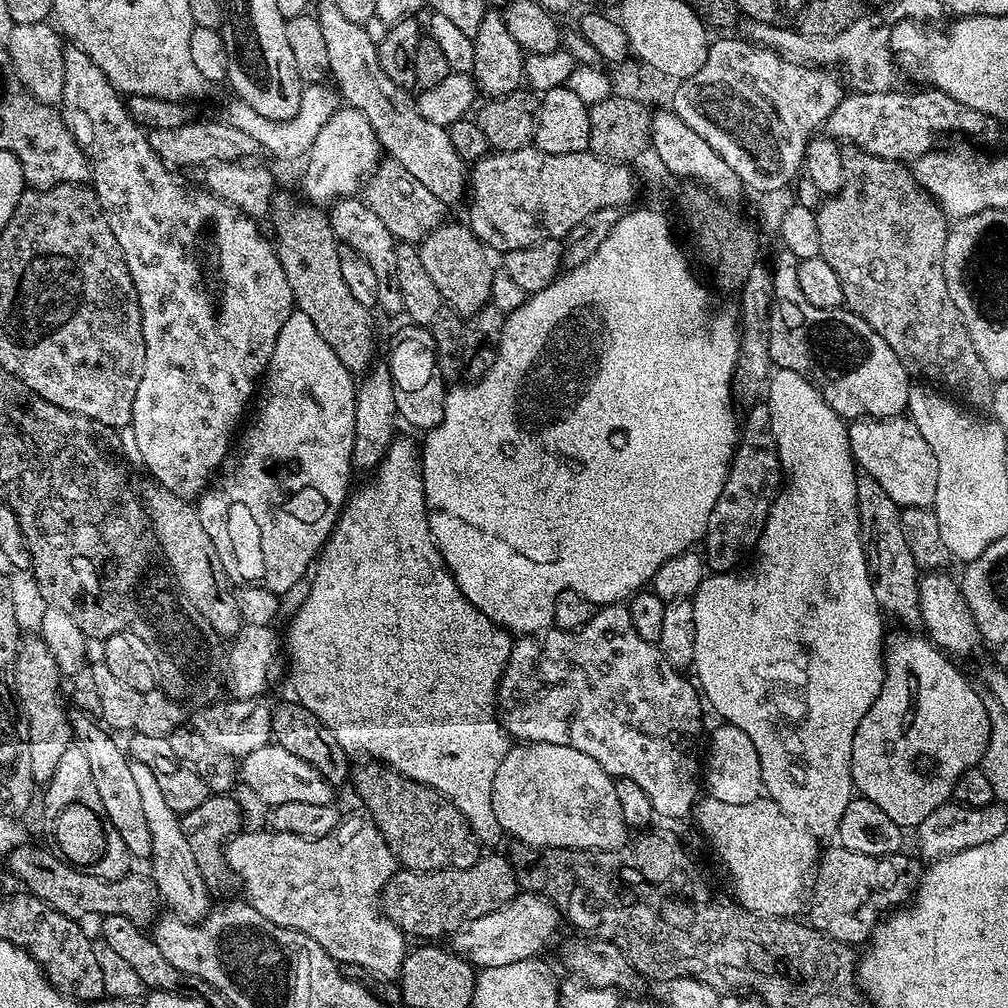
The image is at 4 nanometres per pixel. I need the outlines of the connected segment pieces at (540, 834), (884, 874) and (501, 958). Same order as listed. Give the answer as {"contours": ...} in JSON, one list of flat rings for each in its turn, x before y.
{"contours":[[[550,742,517,743,509,747,498,774,494,774,492,787,492,805,494,818,498,818,501,833,513,836,516,840,528,844,529,849,545,848,582,848,593,852,609,852,615,848,624,848,624,839,630,835,628,824,622,818,622,809,618,807,616,780,609,776,590,754,574,750,570,746,554,746]],[[825,847,820,853,806,900,807,923,843,944,863,945,873,935,878,923,876,912,891,913,907,905,916,894,922,864,915,855,904,855,899,851,891,852,889,856,867,856,849,848]],[[524,892,505,908,499,908,461,928,451,937,450,948,480,970,508,966,524,959,537,959,541,955,540,951,555,938,560,924,562,925,560,911,550,901,534,892]]]}

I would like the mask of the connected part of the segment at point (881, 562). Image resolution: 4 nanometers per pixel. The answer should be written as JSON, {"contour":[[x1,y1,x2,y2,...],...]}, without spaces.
{"contour":[[860,474,856,477,856,509,860,540,864,543,864,553,868,563,870,582,874,598,881,612,897,620,897,625,908,630,921,627,920,618,920,577,922,572,917,568,910,549,906,546,900,521,901,507,874,482,874,478]]}

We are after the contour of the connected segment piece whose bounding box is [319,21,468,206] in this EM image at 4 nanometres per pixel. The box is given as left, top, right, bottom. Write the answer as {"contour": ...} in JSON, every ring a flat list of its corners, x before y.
{"contour":[[345,21,338,26,319,27,324,45,325,65,334,78,335,89,339,97,345,99,344,102,355,110,358,110,367,119,376,140,381,149,389,156,403,172,406,172,414,180,421,182,426,190,434,194,446,206,452,206,455,196,463,197,468,186,468,164,461,159,454,150,451,131,448,128,440,127,437,123,432,123,426,118,422,118,417,105,412,101,405,100,405,91,400,89,382,73,381,64,377,60,376,44,370,40,363,25,352,24]]}

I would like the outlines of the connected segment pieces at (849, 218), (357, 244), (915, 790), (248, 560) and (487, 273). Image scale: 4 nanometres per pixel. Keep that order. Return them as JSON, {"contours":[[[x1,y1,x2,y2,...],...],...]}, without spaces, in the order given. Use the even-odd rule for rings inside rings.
{"contours":[[[851,146,845,147,842,155,844,158,844,185,842,190,836,196,827,197,820,207,816,209,815,213,818,239,821,242,819,255,826,262,830,262,830,270,834,270,834,274,838,274,838,282,842,282,844,304,848,311,855,316,861,316,873,330,878,334,882,334,882,338,886,338,890,350,894,350,894,354,898,354,898,362,902,362,902,366,908,371,909,377,917,378,916,376,921,376,924,379,921,381,951,394,961,405,967,406,969,409,991,409,996,384,990,378,982,358,978,358,978,350,974,350,974,342,970,342,970,334,966,330,962,314,958,310,958,306,954,306,954,298,950,298,950,290,946,286,944,259,946,258,946,238,948,237,950,227,948,217,945,216,943,210,936,204,936,201,932,199,930,193,912,177,912,169,907,163,899,160,878,158,874,154,866,154,860,148]],[[345,198,336,201,331,205,330,211,327,213,327,222,329,228,332,230,333,236,345,249,349,248,349,253,355,254,359,259,364,260,369,264,370,269,374,272,374,277,377,279,377,298,379,307,384,307,388,312,403,313,402,296,396,285,396,237,390,234,390,230,386,230,386,226,382,226,378,216,373,214,369,208,365,207,363,201,358,198]],[[908,630,896,631,900,632,894,633,893,636,891,633,886,640,882,690,878,694,875,702,870,706,866,718,862,718,862,722,854,734,854,746,852,747,852,782,855,791,863,799,874,802,874,806,878,806,878,810,882,810,882,814,887,814,889,818,894,818,894,822,900,828,912,830,922,822,922,818,927,818,933,810,938,810,938,806,949,803,953,799,956,784,962,778,962,774,966,774,983,761,984,751,992,737,992,723,984,705,984,696,981,693,976,693,972,689,971,682,948,661,951,659,941,649,937,648,931,640,925,638,923,635,913,634]],[[298,310,291,312,286,326,278,330,274,354,262,377,260,405,258,400,252,421,251,416,247,421,248,429,246,424,225,456,220,471,198,497,202,530,206,530,206,538,210,538,216,552,219,571,233,585,244,584,249,589,263,588,283,594,304,575,304,579,309,575,350,496,348,479,354,476,352,451,357,387,353,373,338,362,338,354,326,346,310,318]],[[445,222,440,224,434,231,429,232,423,240,419,241,418,251,422,267,430,276,430,282,434,282,434,286,438,286,441,301,447,307,449,304,458,315,462,316,461,318,472,317,476,312,482,311,484,307,490,304,493,298,491,298,492,264,488,261,489,253,486,251,485,245,481,244,480,240,463,223]]]}

